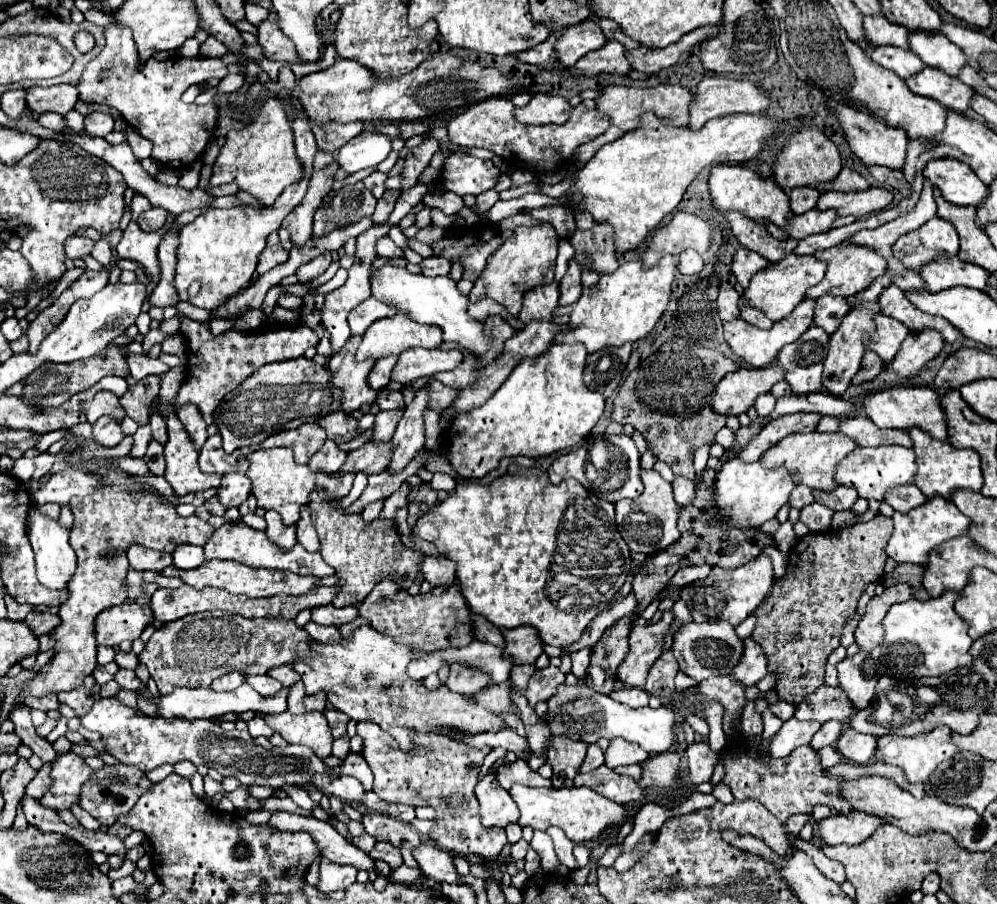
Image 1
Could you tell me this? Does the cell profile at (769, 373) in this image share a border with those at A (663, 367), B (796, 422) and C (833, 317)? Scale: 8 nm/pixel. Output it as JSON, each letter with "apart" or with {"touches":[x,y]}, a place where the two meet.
{"A":{"touches":[715,391]},"B":"apart","C":"apart"}

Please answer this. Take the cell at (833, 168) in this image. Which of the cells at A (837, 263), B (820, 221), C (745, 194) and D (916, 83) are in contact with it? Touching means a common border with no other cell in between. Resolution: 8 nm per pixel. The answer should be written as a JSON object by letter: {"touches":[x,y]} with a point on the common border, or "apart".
{"A":"apart","B":"apart","C":{"touches":[779,185]},"D":"apart"}

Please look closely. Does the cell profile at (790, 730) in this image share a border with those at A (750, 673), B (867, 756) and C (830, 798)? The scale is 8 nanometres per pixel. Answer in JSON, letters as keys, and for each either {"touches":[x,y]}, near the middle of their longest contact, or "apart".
{"A":"apart","B":"apart","C":{"touches":[789,753]}}

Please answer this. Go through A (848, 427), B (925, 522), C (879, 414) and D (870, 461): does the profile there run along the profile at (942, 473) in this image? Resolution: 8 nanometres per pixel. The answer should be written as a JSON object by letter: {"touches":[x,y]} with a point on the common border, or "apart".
{"A":{"touches":[911,438]},"B":{"touches":[939,495]},"C":{"touches":[927,432]},"D":{"touches":[917,464]}}

